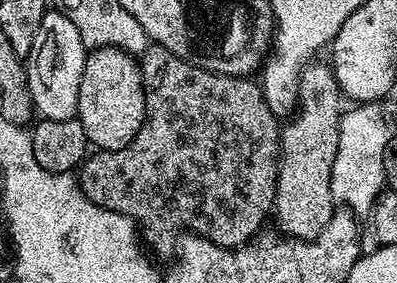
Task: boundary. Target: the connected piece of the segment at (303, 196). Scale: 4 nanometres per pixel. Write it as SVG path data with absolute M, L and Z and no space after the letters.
M308 63L298 76L298 103L292 119L280 129L280 156L278 158L278 182L274 196L273 220L278 220L277 228L287 237L297 237L299 241L314 241L326 229L326 224L336 211L332 195L332 163L336 159L336 147L340 143L340 119L344 112L344 94L338 87L334 70L329 64Z

